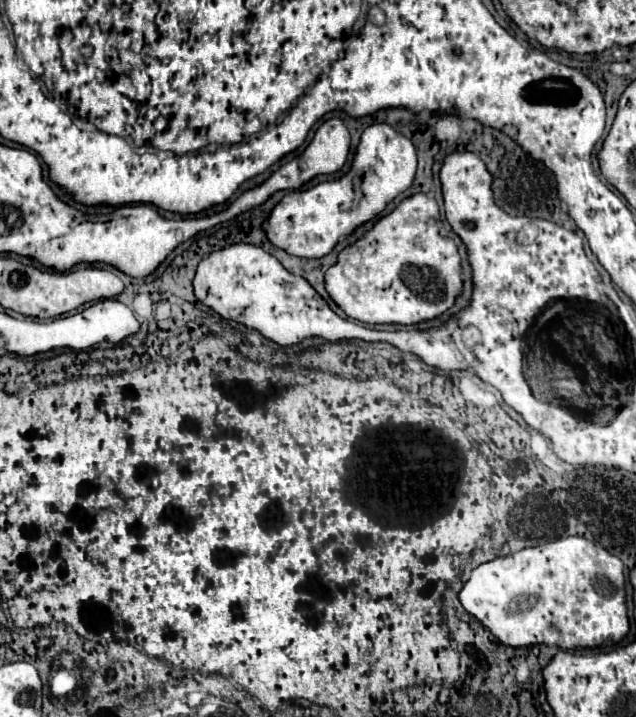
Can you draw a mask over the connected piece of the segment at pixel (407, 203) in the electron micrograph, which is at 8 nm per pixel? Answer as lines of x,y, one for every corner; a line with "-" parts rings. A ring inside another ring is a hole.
415,193
403,199
389,215
381,217
365,237
347,245
339,255
337,263
331,265
325,273
325,289
331,299
355,321
361,323
397,323
397,325
413,325
425,319
433,319
445,313
455,297
463,289
461,279
461,257
451,239
441,237
439,233
439,206
427,193

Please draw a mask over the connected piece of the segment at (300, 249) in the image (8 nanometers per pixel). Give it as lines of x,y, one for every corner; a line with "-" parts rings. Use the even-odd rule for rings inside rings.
375,123
361,133
351,169
337,181
323,181
311,189
297,189
273,207
263,223
263,231
271,245
287,251
289,255
317,259
327,255
339,237
353,233
353,229
377,213
389,201
403,193
415,179
417,155
413,143
387,123

